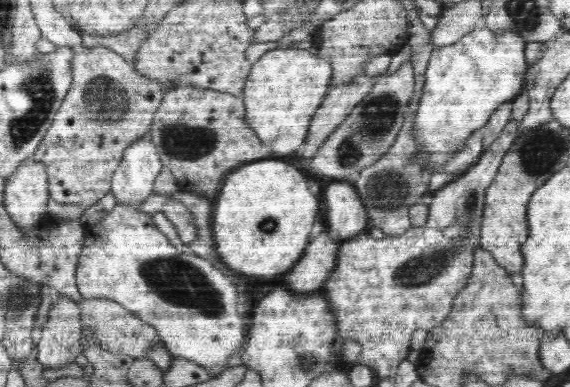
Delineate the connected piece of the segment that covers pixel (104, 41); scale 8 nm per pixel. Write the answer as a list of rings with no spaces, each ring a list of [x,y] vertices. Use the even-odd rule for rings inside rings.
[[[133,27],[128,33],[122,33],[116,36],[95,36],[91,34],[82,34],[83,47],[95,48],[105,47],[117,52],[130,64],[134,65],[134,56],[140,44],[148,38],[148,30],[143,27]]]

